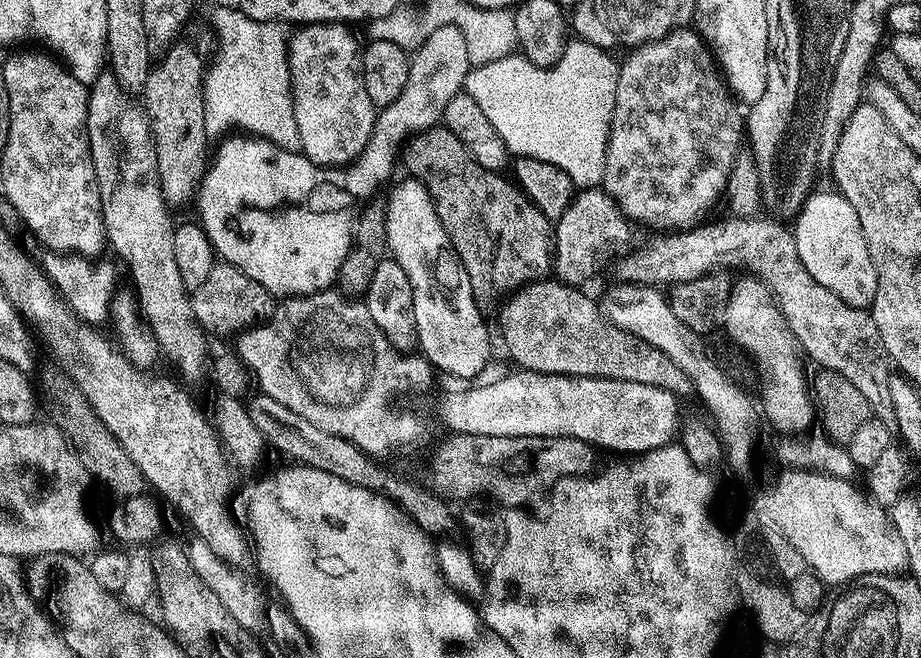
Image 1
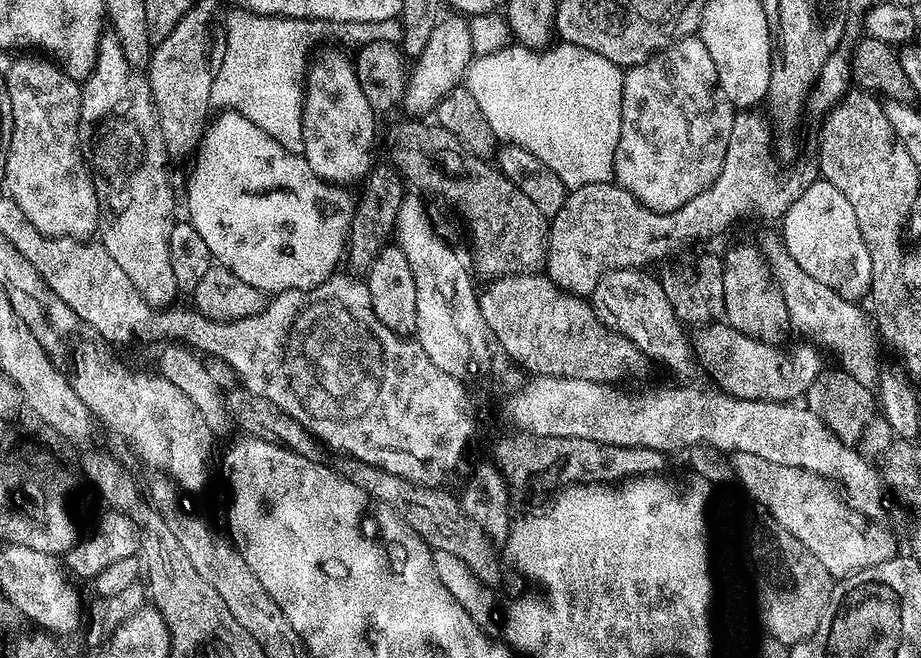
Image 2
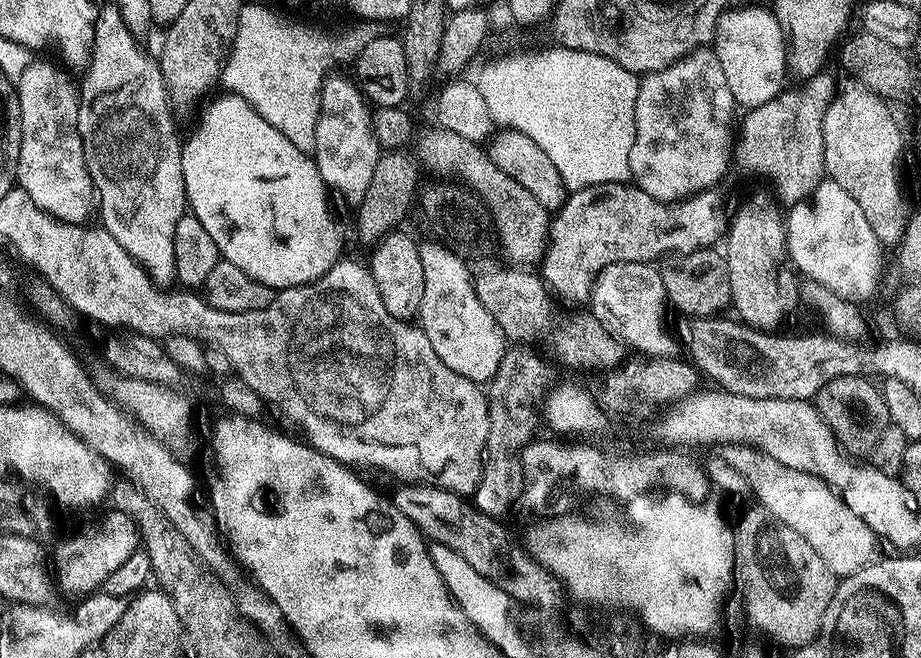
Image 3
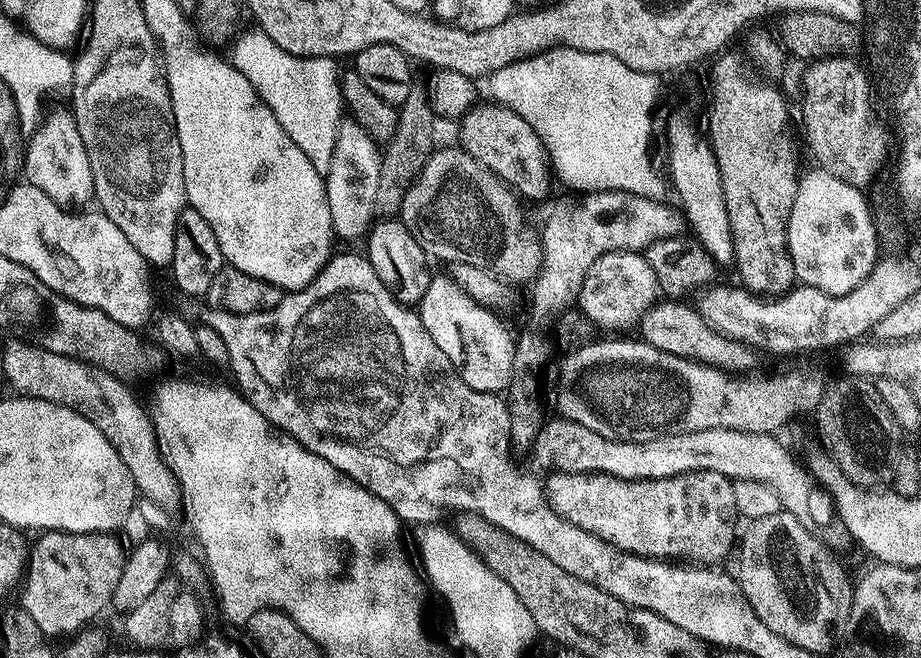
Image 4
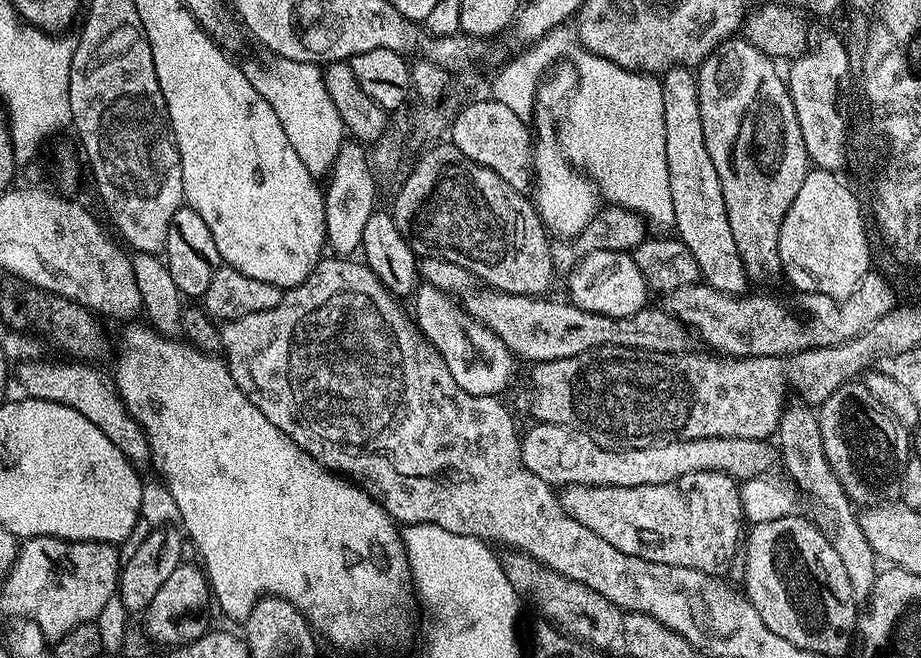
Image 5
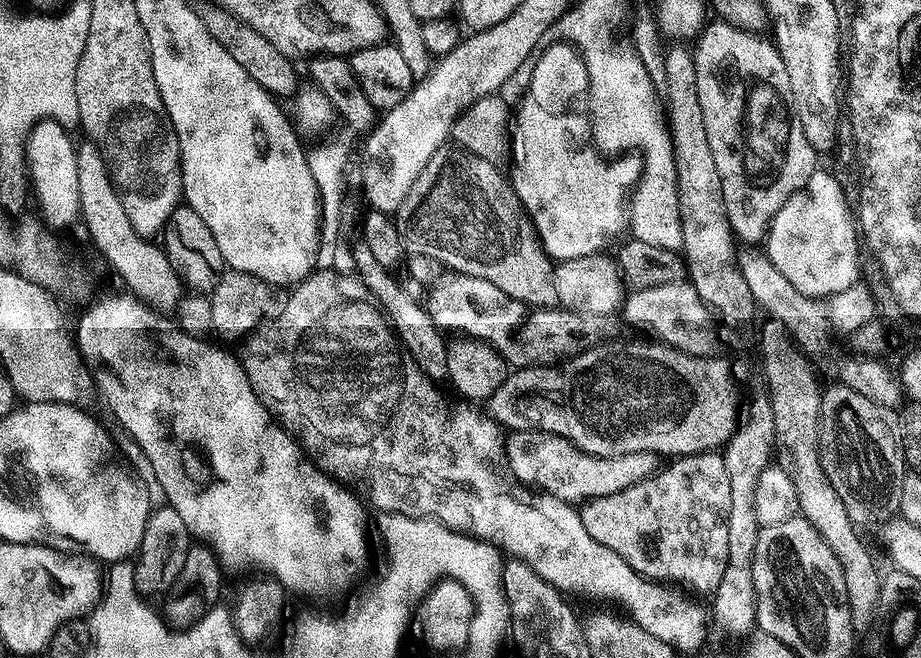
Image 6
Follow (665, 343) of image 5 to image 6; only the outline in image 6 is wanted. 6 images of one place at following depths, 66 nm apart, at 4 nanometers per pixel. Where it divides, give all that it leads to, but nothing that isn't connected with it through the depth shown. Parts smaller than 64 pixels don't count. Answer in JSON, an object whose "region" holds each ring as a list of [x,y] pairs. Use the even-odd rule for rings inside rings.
{"region":[[[445,274],[436,284],[427,289],[428,300],[426,309],[433,323],[440,330],[450,328],[473,340],[482,340],[489,344],[504,360],[505,365],[517,368],[539,368],[545,364],[559,364],[562,360],[569,360],[572,356],[582,354],[591,348],[598,348],[601,344],[611,341],[620,332],[621,321],[612,316],[599,316],[589,312],[572,312],[568,308],[532,308],[529,305],[510,298],[510,294],[502,294],[494,282],[486,282],[482,278],[462,276],[459,274]]]}

